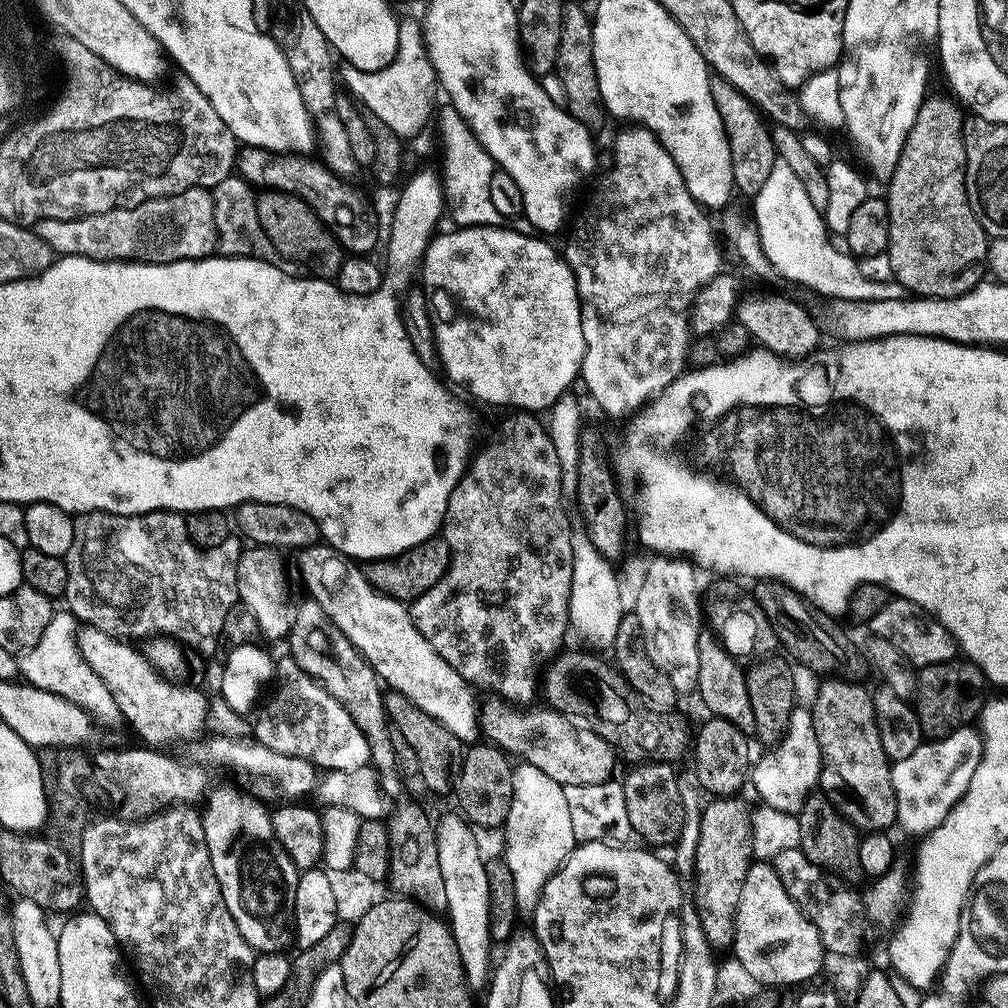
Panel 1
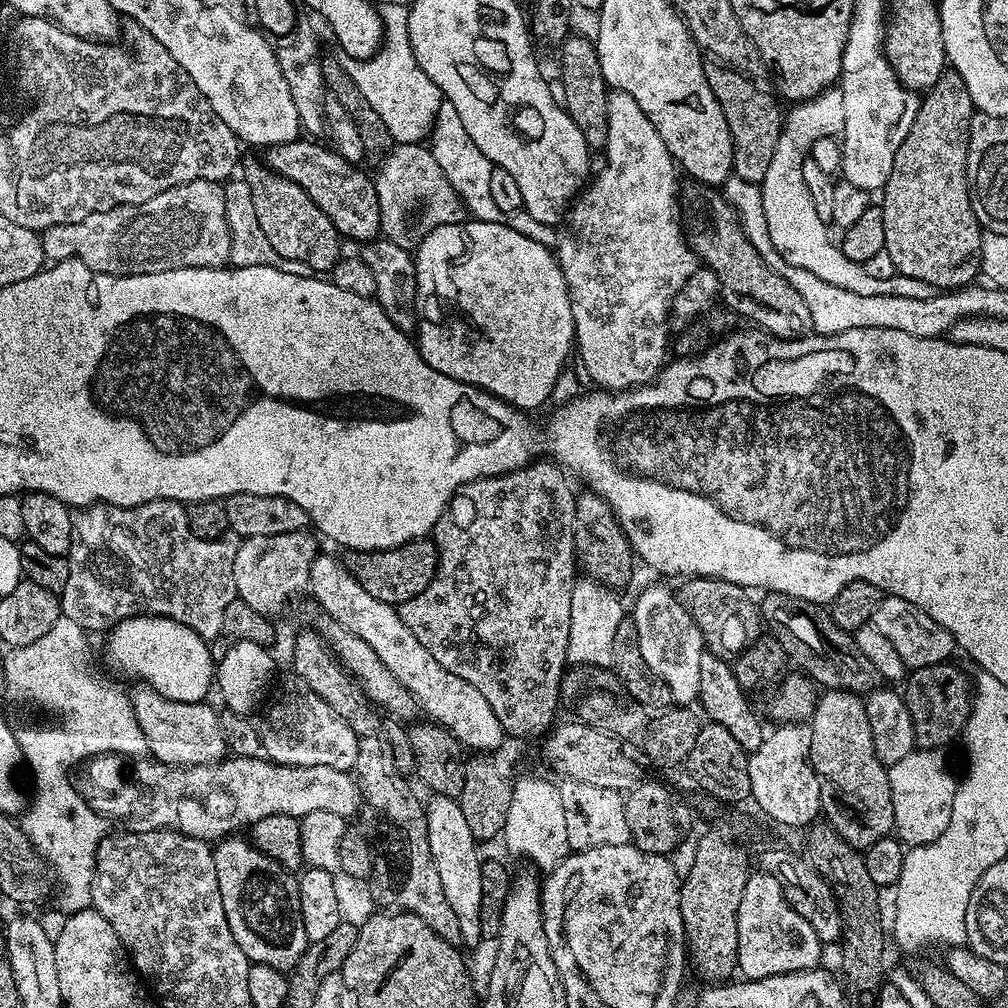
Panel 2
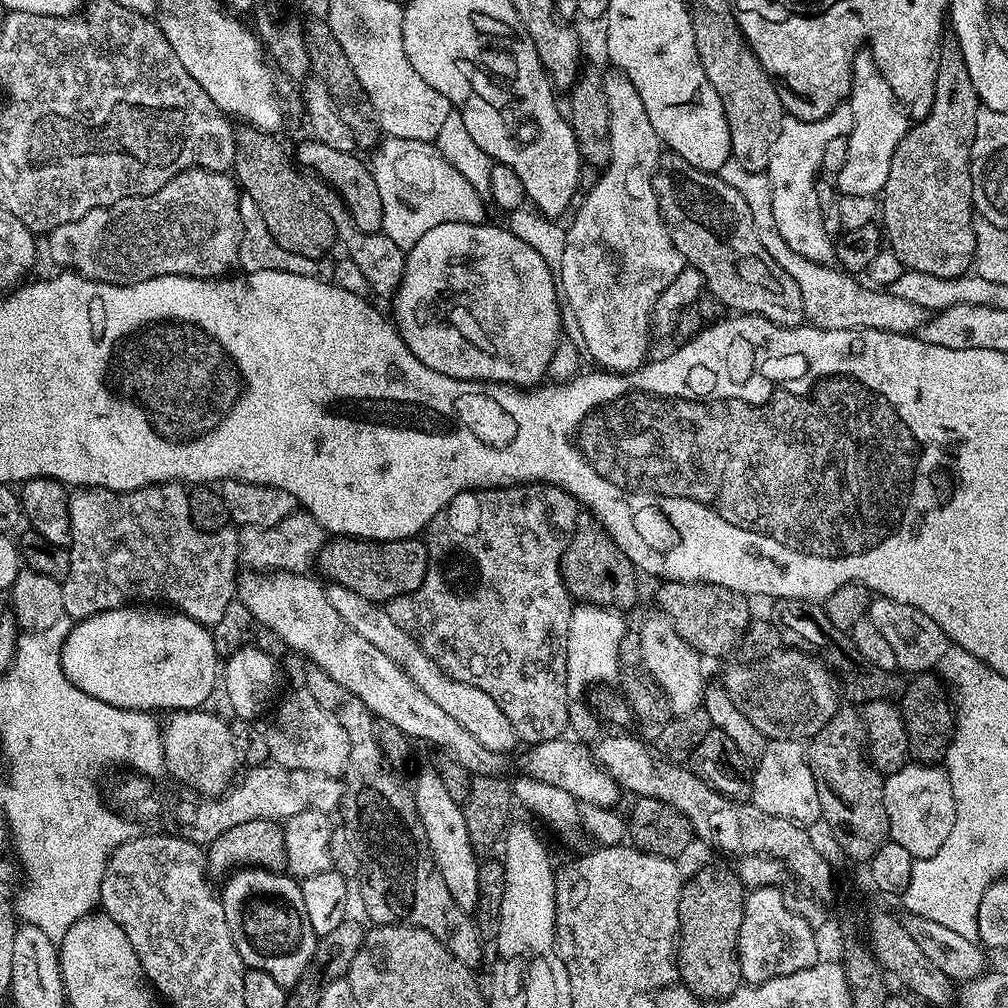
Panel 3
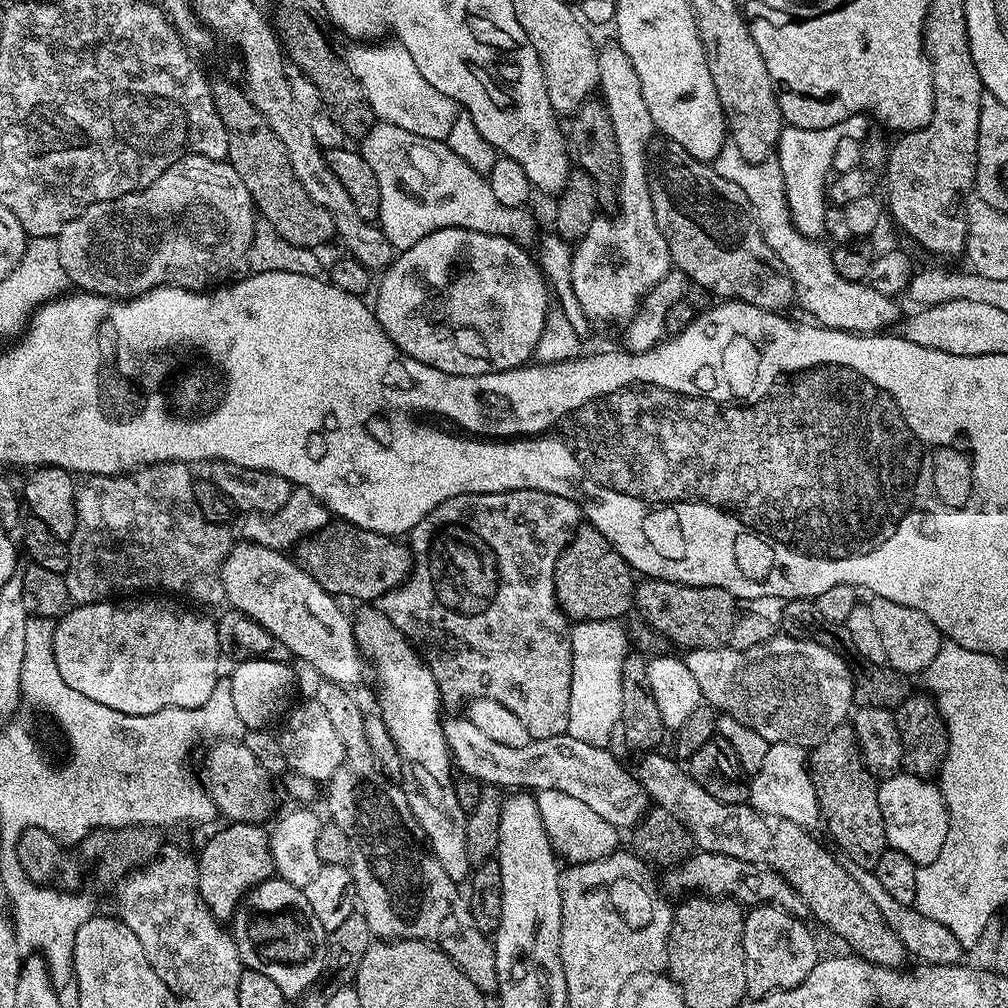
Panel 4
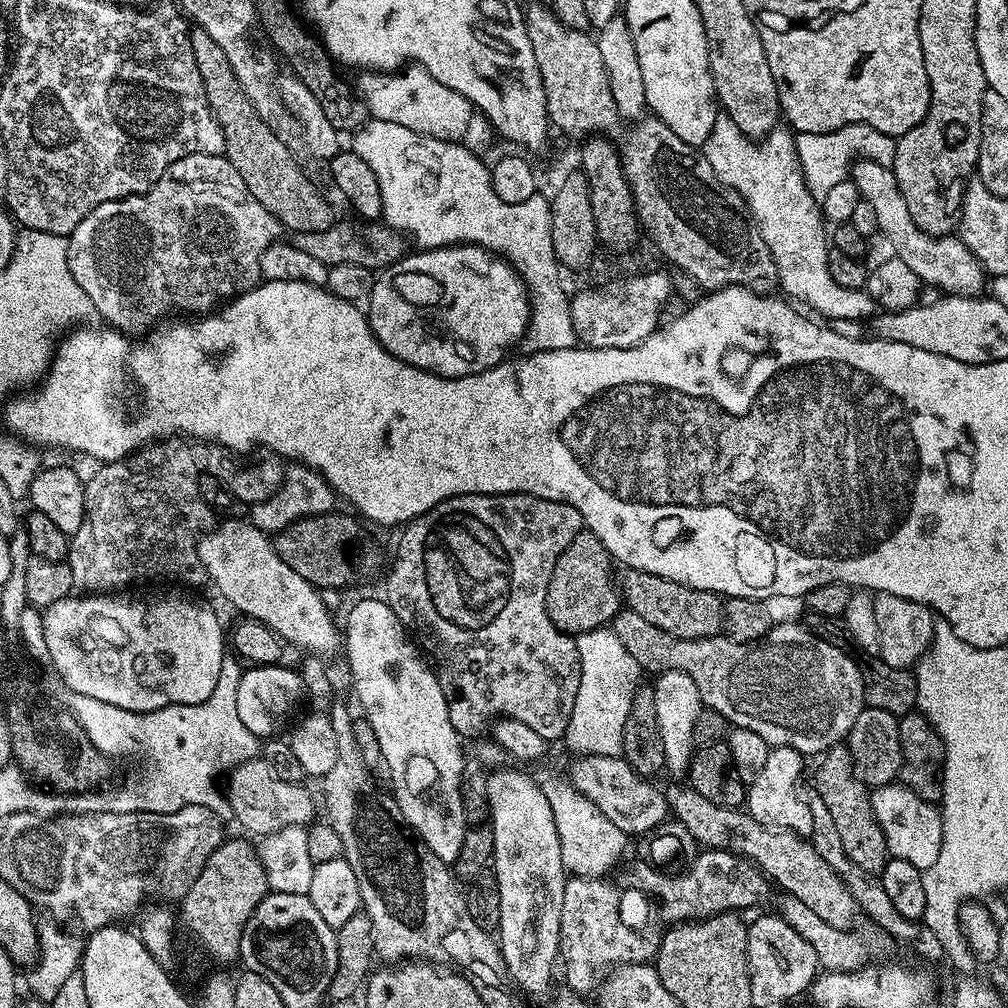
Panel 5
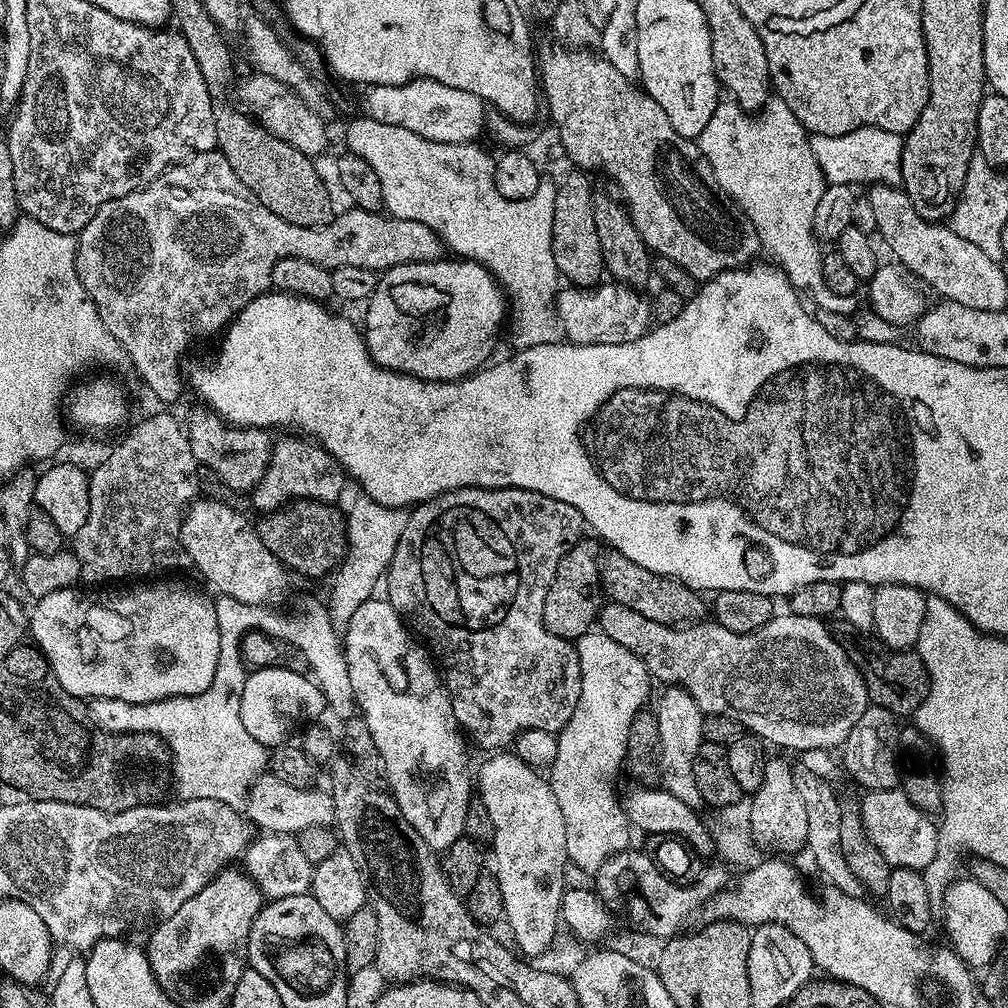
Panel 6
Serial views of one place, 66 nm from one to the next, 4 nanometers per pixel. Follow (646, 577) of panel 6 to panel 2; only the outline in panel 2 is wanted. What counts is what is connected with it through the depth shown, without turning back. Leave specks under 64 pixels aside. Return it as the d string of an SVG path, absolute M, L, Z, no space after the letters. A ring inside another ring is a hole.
M709 576L688 578L678 595L704 636L704 647L715 656L735 658L745 652L762 635L762 617L757 601L751 600L749 589L734 582L715 580Z

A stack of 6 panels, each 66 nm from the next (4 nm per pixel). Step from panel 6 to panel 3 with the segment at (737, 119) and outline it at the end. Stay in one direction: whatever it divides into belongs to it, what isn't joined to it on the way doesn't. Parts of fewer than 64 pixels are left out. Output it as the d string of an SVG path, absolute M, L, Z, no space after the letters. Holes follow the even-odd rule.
M734 159L727 160L720 168L719 176L742 198L746 198L746 206L750 206L750 214L754 218L754 226L758 230L758 238L762 238L762 246L798 282L798 290L802 290L802 302L804 314L809 325L817 328L829 328L830 330L850 330L851 328L869 328L870 330L882 330L883 332L915 333L924 325L926 313L922 306L914 306L914 302L905 302L897 298L891 290L877 290L875 287L863 288L859 279L853 275L839 270L837 267L819 264L813 260L802 258L782 239L778 232L778 226L774 220L772 209L772 181L762 172L742 170Z

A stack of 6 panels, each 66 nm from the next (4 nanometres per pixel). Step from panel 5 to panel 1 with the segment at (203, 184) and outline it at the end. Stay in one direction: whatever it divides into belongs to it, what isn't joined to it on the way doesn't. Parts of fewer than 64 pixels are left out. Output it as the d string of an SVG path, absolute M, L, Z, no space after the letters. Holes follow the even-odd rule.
M195 187L173 196L159 196L133 208L115 208L69 220L39 220L34 226L38 238L60 256L85 256L91 260L141 260L147 264L200 260L216 252L216 227L212 221L212 193Z

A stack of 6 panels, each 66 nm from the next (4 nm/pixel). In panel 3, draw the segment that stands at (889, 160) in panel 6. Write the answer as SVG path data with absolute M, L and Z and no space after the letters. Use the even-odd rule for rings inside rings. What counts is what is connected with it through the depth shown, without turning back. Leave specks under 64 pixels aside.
M851 103L840 104L826 118L800 120L796 116L785 115L782 122L782 134L774 142L774 151L770 153L770 166L766 173L772 181L772 209L778 232L802 258L819 264L831 265L834 260L834 240L822 226L822 214L818 206L816 186L822 169L822 150L833 138L848 136L854 126L854 114Z

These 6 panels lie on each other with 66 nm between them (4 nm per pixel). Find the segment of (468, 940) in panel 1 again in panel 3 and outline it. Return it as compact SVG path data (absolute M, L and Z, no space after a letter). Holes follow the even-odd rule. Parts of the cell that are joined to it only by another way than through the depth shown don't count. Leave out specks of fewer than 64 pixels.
M435 767L424 768L416 776L416 809L422 818L422 826L426 830L428 845L432 857L440 867L442 878L446 882L446 890L450 890L450 898L458 902L458 906L465 910L475 909L478 902L478 854L470 846L470 834L466 834L466 818L464 809L454 798L450 798L449 791L442 783L439 771Z

